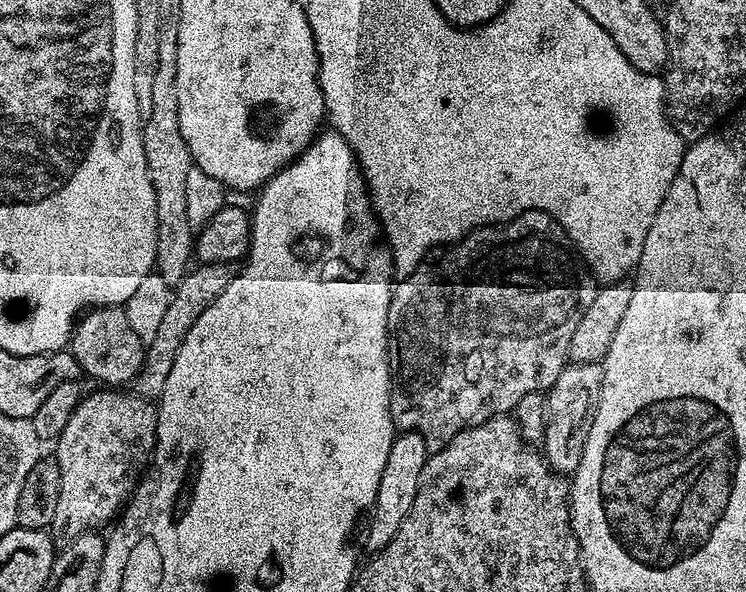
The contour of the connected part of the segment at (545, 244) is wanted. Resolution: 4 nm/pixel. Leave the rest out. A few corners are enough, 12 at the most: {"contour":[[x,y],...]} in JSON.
{"contour":[[549,212],[392,289],[393,425],[429,450],[569,363],[597,281]]}

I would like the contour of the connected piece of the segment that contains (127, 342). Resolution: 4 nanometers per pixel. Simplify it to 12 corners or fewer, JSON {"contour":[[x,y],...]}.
{"contour":[[123,307],[91,309],[70,351],[104,386],[135,381],[145,341]]}

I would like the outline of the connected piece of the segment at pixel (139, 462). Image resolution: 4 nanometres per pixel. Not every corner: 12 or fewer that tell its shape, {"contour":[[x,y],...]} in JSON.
{"contour":[[87,393],[54,444],[51,531],[107,525],[156,448],[157,405]]}

